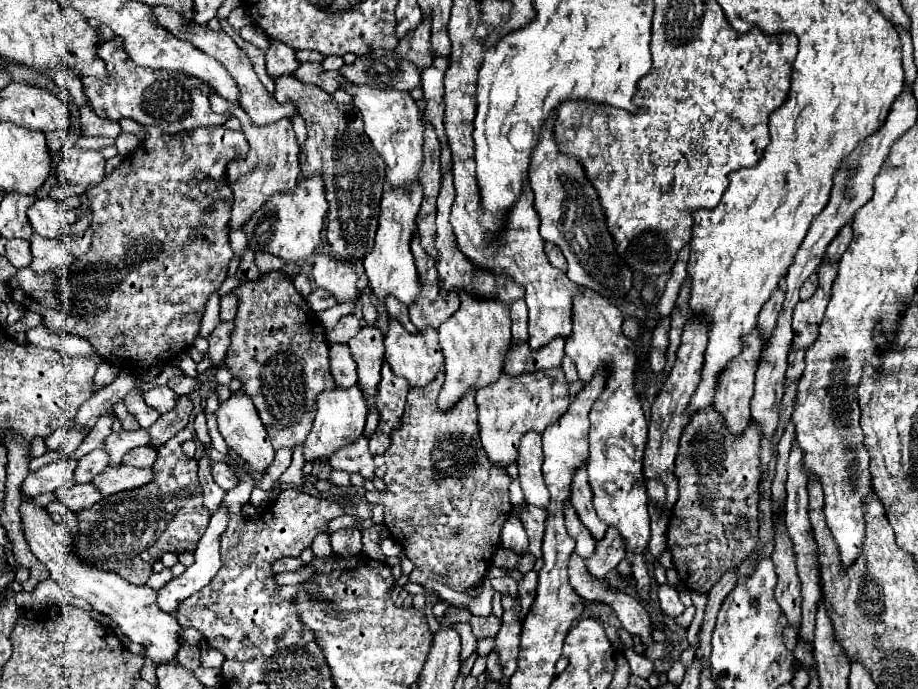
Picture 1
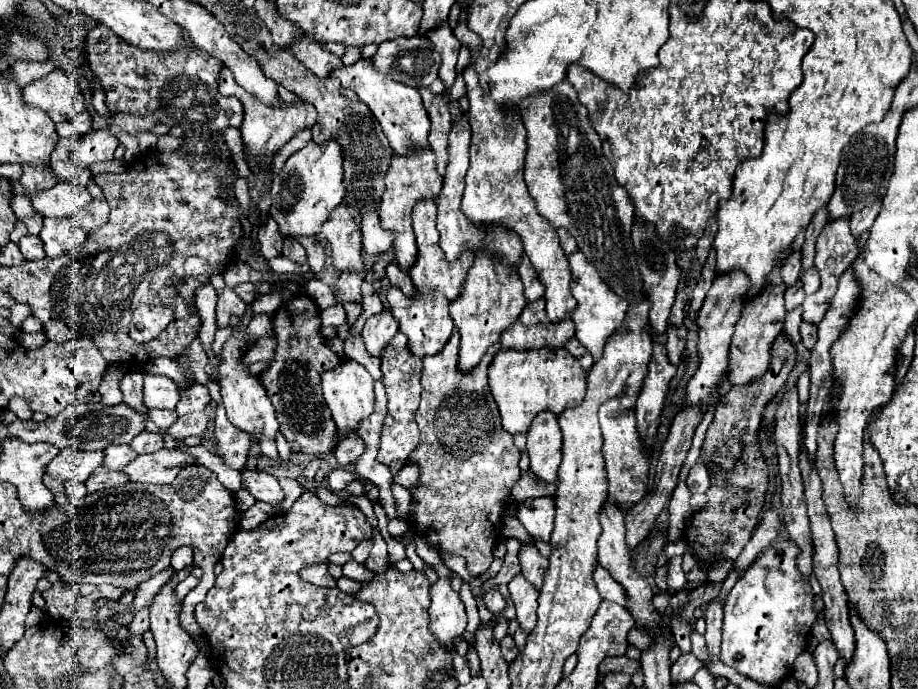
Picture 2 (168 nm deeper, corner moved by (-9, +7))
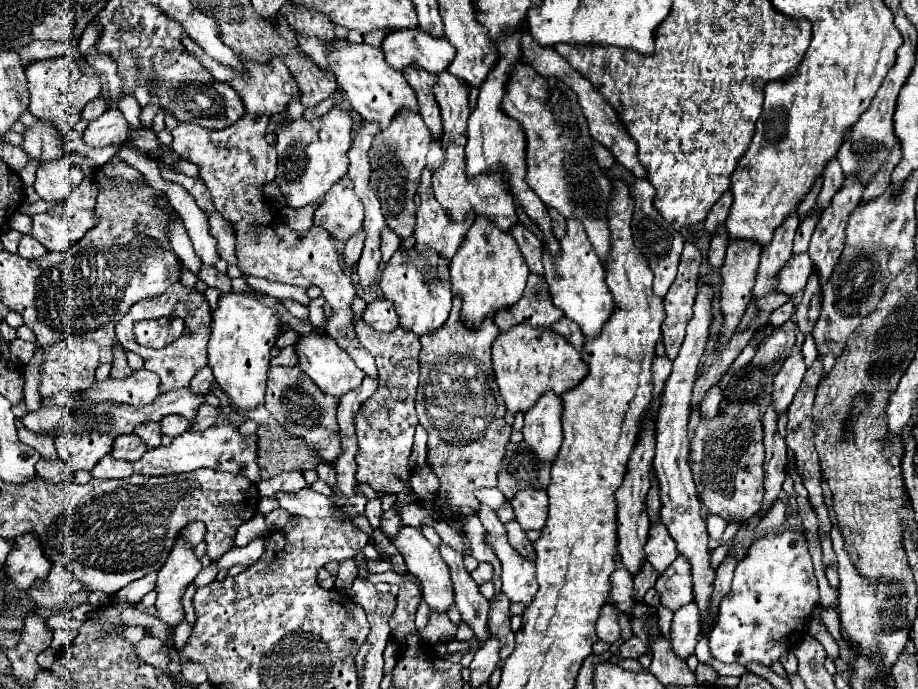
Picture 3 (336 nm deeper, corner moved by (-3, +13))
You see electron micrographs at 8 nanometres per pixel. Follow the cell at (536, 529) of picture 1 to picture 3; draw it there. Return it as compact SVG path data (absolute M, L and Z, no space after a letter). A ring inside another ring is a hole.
M521 490L513 498L517 522L525 530L541 530L546 524L549 499L545 490Z

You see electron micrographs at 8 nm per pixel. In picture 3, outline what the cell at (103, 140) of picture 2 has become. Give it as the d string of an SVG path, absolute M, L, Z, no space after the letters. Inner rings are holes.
M111 106L89 124L89 128L83 134L83 142L93 148L103 148L109 144L125 144L127 136L129 122L125 120L117 106Z

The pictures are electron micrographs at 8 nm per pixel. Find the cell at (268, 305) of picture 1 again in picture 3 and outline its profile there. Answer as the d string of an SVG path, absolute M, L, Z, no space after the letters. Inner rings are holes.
M299 364L291 368L269 368L265 408L289 434L305 440L305 444L313 448L325 462L335 462L339 458L339 452L343 450L339 444L339 426L335 424L337 406L339 398L327 396L319 386L315 386L315 382L299 368Z

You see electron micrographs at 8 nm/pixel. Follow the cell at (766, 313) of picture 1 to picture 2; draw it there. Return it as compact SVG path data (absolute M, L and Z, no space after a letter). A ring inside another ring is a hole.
M793 252L785 258L785 262L781 266L781 278L783 278L785 288L789 288L797 282L799 272L801 272L801 252Z

